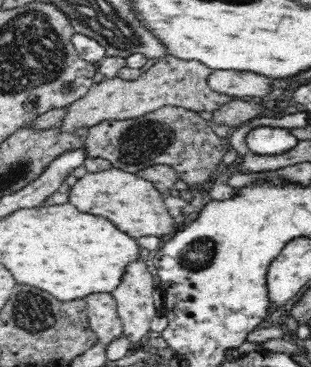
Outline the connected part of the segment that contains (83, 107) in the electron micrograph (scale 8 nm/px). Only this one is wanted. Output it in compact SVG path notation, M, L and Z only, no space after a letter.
M165 55L149 69L147 75L143 75L138 80L126 81L115 77L106 78L101 83L94 83L82 98L76 98L66 106L66 114L60 120L58 129L71 133L82 127L96 126L104 120L138 118L159 108L171 106L212 113L226 102L234 100L234 97L214 92L208 87L207 79L212 72L200 62L186 62L180 58Z

